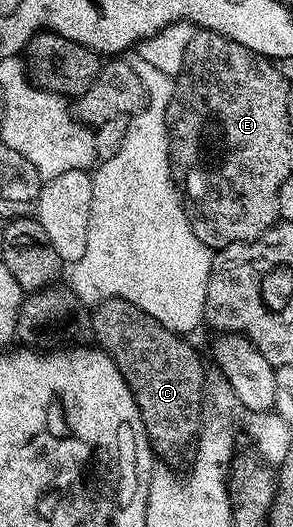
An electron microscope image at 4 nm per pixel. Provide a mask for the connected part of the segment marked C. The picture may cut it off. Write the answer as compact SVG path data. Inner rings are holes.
M125 299L101 301L90 310L90 332L95 333L98 348L104 349L117 363L125 383L133 391L133 399L141 411L145 431L151 440L151 448L163 457L175 457L196 444L203 414L203 361L199 353L190 345L186 336L167 329L155 317L150 317L144 309Z

